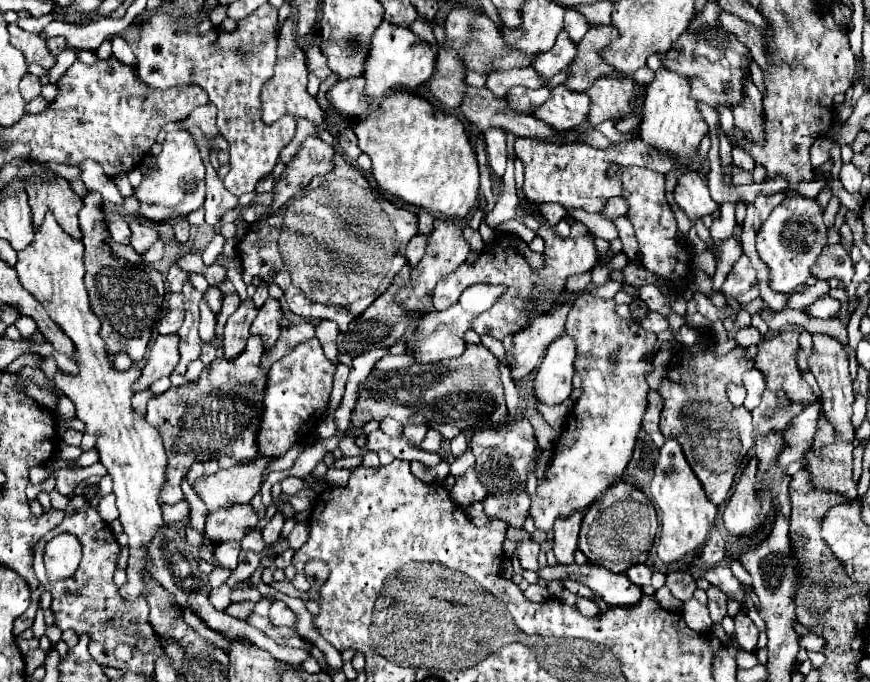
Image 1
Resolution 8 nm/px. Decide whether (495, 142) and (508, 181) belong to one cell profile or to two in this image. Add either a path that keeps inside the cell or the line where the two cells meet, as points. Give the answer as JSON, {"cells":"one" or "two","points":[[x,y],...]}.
{"cells":"two","points":[[499,181],[504,177],[509,155],[507,152],[507,131]]}

